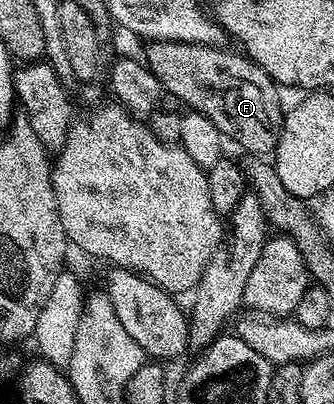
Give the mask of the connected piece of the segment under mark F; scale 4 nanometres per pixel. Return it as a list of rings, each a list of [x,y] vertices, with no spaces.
[[[154,40],[143,47],[142,59],[165,93],[173,92],[182,103],[189,104],[191,111],[202,112],[224,137],[253,157],[264,158],[275,153],[286,108],[280,105],[281,89],[276,81],[253,60],[239,51],[228,52],[227,47],[211,48],[186,42]]]

